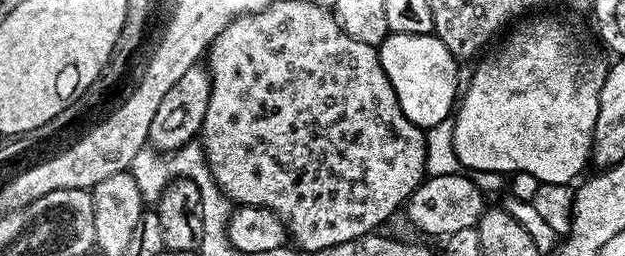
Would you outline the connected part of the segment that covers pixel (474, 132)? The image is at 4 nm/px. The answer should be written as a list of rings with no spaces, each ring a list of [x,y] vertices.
[[[529,19],[522,21],[527,23],[519,22],[489,54],[477,60],[478,68],[471,73],[470,84],[465,84],[452,119],[454,152],[459,164],[470,173],[530,173],[539,183],[570,185],[591,162],[590,147],[594,143],[600,89],[606,80],[608,63],[589,51],[578,40],[577,33],[569,31],[560,20]]]

